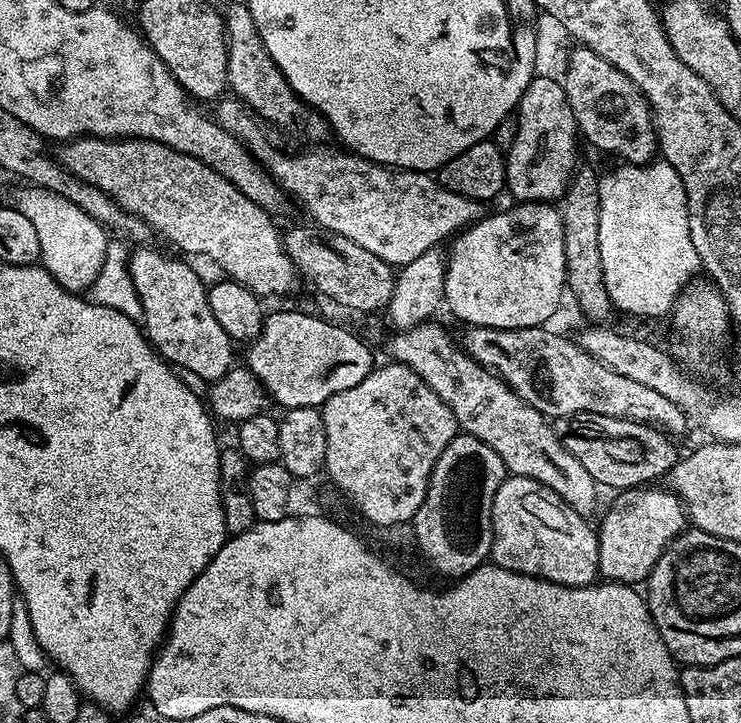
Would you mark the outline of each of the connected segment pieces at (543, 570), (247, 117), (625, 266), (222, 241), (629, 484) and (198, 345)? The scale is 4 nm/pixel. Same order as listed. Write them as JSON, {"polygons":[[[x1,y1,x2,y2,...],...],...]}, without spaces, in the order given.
{"polygons":[[[509,475,498,486,492,503,491,563,571,588,597,583,600,537,597,529,588,523,565,500,558,498,554,490,542,486,542,482]],[[224,98,216,106,216,112,214,111,216,123,243,141,248,151,271,173,272,179,289,197,294,196,306,208,321,229,350,238,358,246,382,258,394,268,408,265,426,250,437,247,444,238,449,239,464,228,479,223,488,214,485,203,446,190,431,173,387,168,343,151,284,152,272,144,264,121,252,113,247,104,235,98]],[[660,158,647,164,620,166,617,172,603,173,600,176,598,246,602,250,602,274,606,290,619,311,621,308,632,316,667,317,671,313,676,299,702,268,694,250,694,242,690,238,686,190,674,166]],[[81,136,67,141,58,155,64,169,84,183,102,190,115,204,125,208,130,214,142,218,152,227,157,237,165,236,181,253,192,256,205,256,221,268,229,280,245,284,254,295,284,296,302,284,302,276,293,260,284,249,284,237,281,229,276,229,273,213,262,210,238,186,234,186,218,170,206,166,190,154,182,154,173,148,167,148,153,140,106,140,103,136]],[[580,412,577,416,557,416,554,420,556,437,586,466,590,478,596,480,597,485,615,490,626,488,638,488,641,486,651,485,659,478,667,477,671,468,676,465,678,453,676,453,677,441,669,436,660,428,655,428,649,424,639,424,633,420,619,420,618,418,606,418,602,414,590,414,589,412]],[[140,246,128,257,128,269,134,278,134,290,142,298,143,331,151,345,177,369,194,370,198,378,211,382,222,378,234,367,234,342,222,330,210,310,208,288,200,276,179,255,167,256,153,246]]]}

